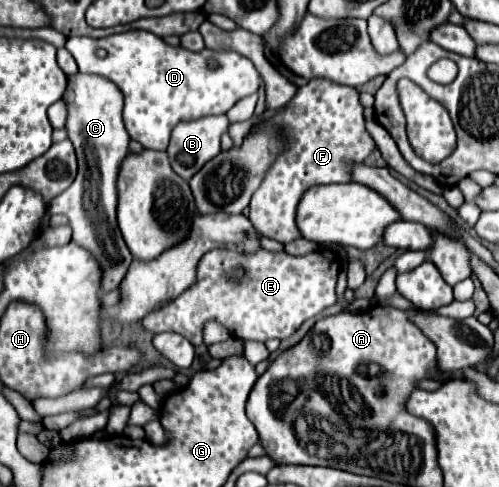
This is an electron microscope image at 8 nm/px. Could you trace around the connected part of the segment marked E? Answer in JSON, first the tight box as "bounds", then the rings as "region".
{"bounds":[143,250,341,346],"region":[[[257,250],[255,254],[241,254],[241,252],[227,252],[223,254],[223,274],[209,274],[209,254],[199,260],[197,266],[197,280],[187,288],[181,296],[177,296],[167,308],[155,308],[155,312],[149,312],[143,318],[143,326],[157,332],[177,332],[185,336],[193,346],[199,346],[203,342],[201,330],[207,320],[221,322],[235,338],[247,338],[247,340],[259,340],[265,342],[269,338],[287,338],[291,336],[305,320],[317,316],[321,310],[333,306],[337,302],[335,286],[337,276],[341,270],[341,256],[333,250],[315,250],[305,256],[291,256],[287,252],[267,252]]]}

